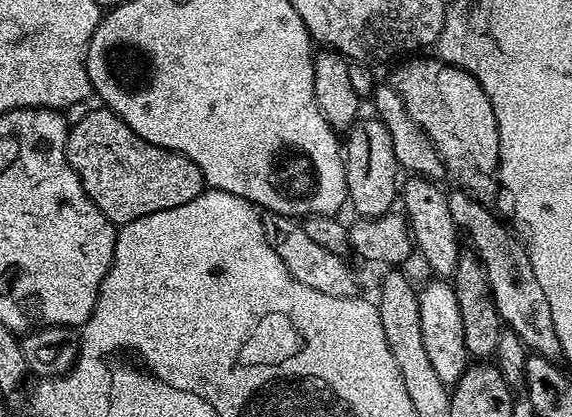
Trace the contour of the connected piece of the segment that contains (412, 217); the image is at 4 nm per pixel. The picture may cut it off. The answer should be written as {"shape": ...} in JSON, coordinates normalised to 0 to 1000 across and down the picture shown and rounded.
{"shape":[[[720,422],[715,432],[719,434],[710,441],[706,436],[701,448],[701,492],[705,482],[720,585],[759,652],[759,662],[771,669],[790,667],[801,635],[806,592],[799,583],[802,552],[785,511],[781,463],[771,458],[759,432],[736,422]]]}

